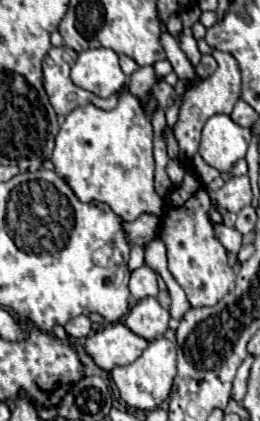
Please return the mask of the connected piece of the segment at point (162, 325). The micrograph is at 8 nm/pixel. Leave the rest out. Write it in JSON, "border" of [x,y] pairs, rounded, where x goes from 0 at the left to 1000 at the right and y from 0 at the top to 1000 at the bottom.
{"border":[[[558,705],[527,715],[481,758],[481,772],[573,815],[635,796],[635,786],[650,781],[642,767],[650,739],[635,739],[596,705]]]}

